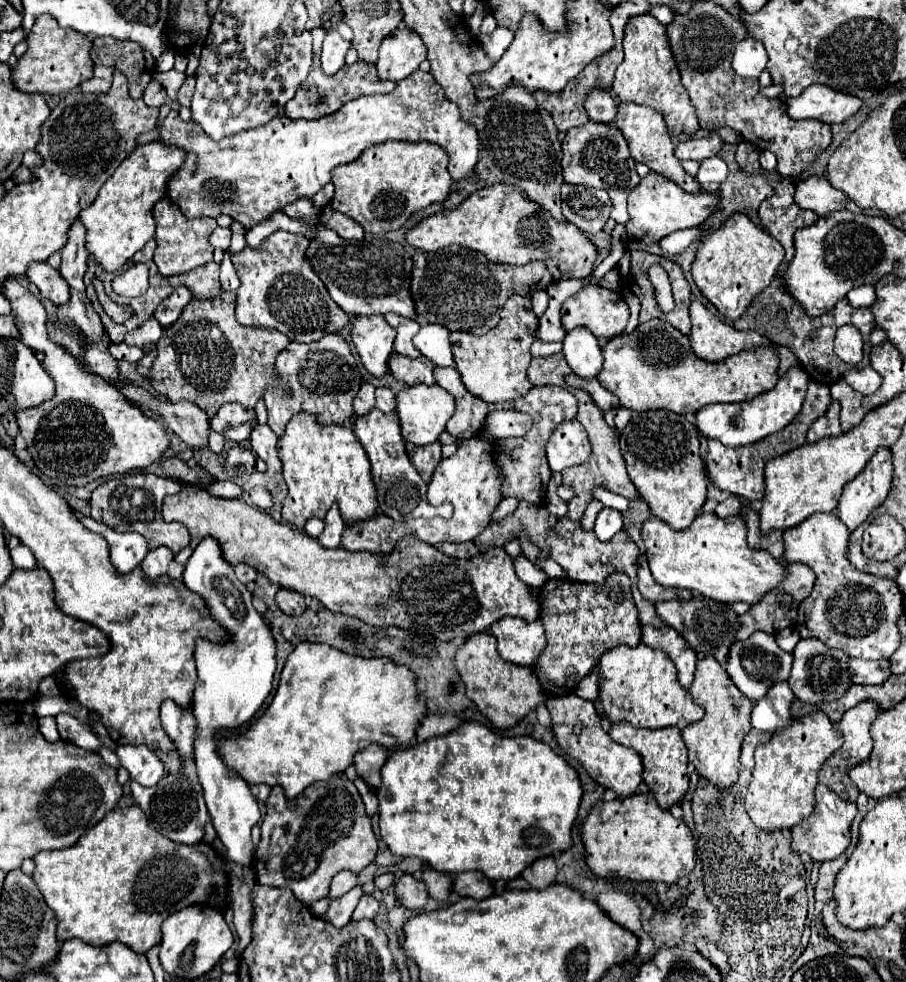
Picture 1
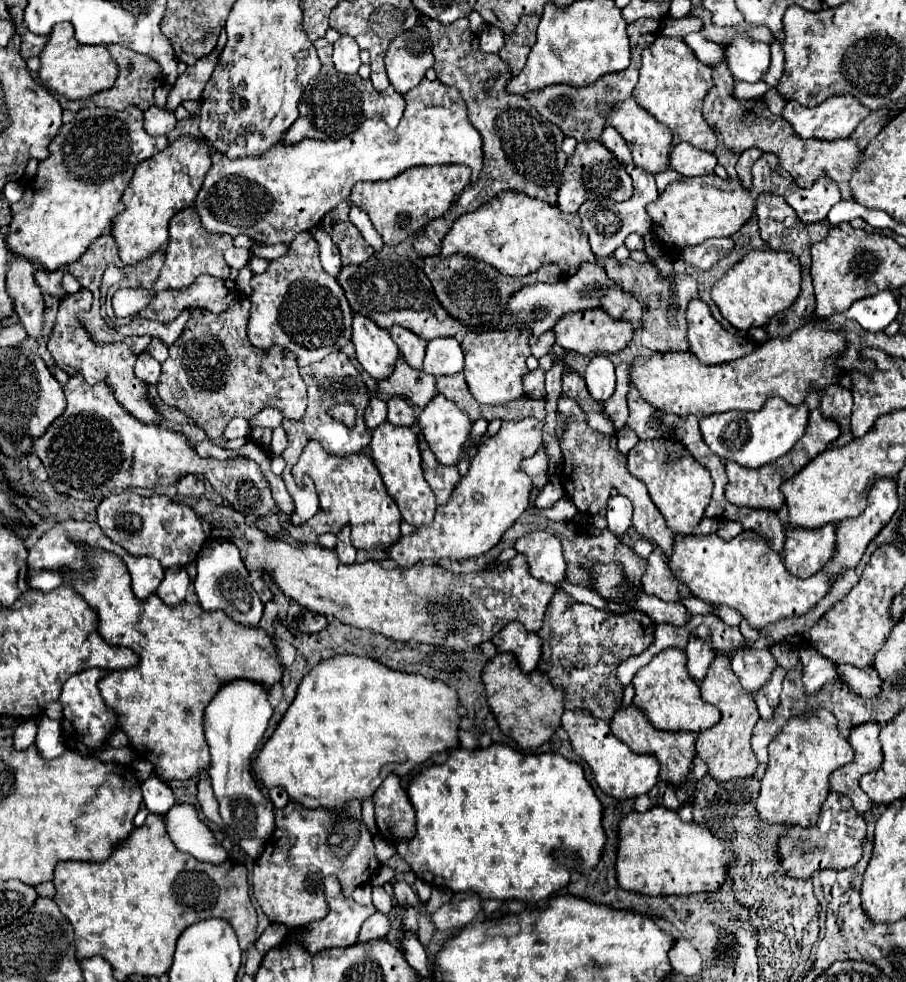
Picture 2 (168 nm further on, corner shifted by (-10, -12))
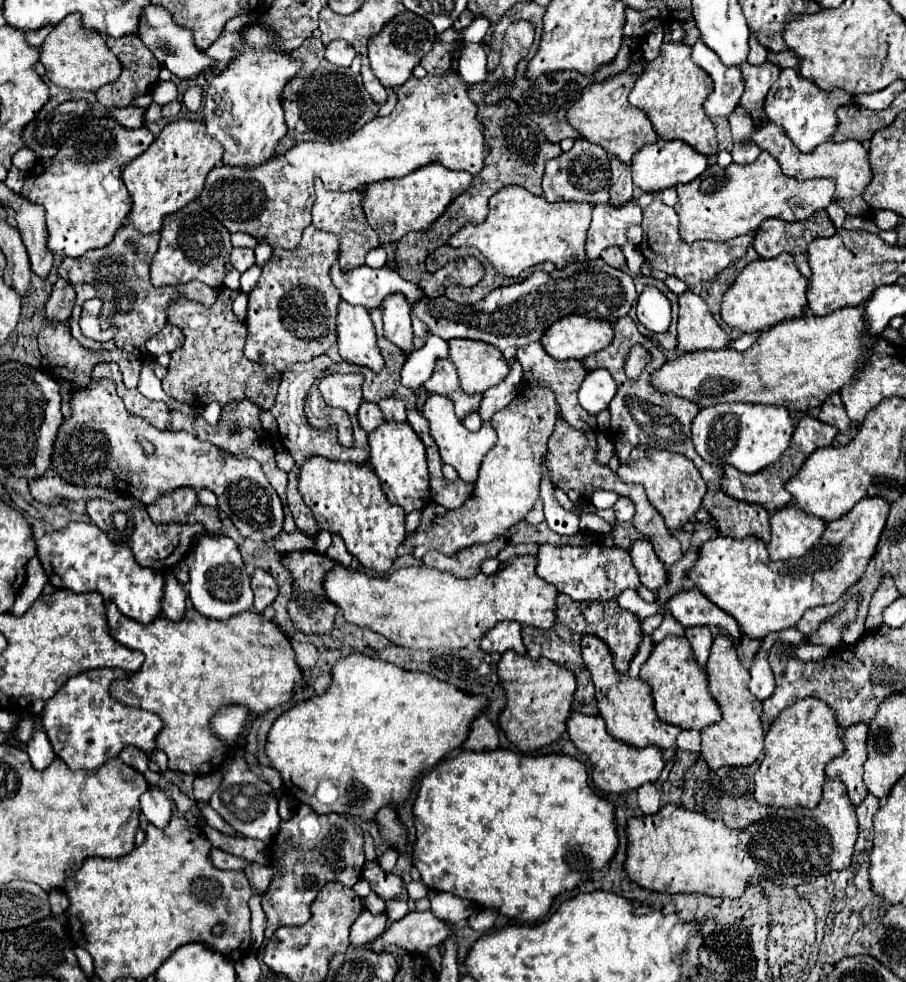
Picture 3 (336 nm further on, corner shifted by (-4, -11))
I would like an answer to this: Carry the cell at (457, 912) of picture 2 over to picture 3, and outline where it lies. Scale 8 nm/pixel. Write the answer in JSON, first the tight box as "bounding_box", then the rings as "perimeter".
{"bounding_box":[372,911,452,953],"perimeter":[[[412,911],[404,919],[392,923],[380,939],[372,941],[374,951],[384,951],[386,945],[396,943],[408,953],[424,953],[430,945],[440,945],[452,933],[452,925],[438,919],[432,911]]]}

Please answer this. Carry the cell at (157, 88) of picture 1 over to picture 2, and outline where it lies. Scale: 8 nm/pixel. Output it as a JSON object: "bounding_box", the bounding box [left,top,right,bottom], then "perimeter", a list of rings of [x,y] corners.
{"bounding_box":[144,106,176,136],"perimeter":[[[152,106],[144,112],[144,128],[152,136],[168,134],[174,126],[176,126],[174,112],[162,112],[162,108],[156,108],[156,106]]]}

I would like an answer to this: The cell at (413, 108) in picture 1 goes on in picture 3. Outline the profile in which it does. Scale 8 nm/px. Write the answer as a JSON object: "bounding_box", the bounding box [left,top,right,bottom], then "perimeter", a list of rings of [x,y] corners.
{"bounding_box":[198,75,486,249],"perimeter":[[[426,75],[424,79],[410,77],[398,89],[398,103],[388,117],[376,117],[368,121],[362,129],[358,129],[342,143],[328,145],[320,141],[302,141],[286,153],[272,155],[266,163],[260,163],[256,167],[214,167],[206,177],[206,185],[198,201],[206,211],[214,213],[230,233],[248,233],[258,241],[266,241],[272,249],[296,249],[304,227],[308,227],[312,219],[310,207],[314,199],[314,179],[322,179],[328,191],[354,191],[382,179],[404,177],[428,163],[440,163],[446,169],[462,169],[470,175],[476,175],[484,165],[486,145],[482,127],[476,121],[476,105],[470,101],[466,89],[468,85],[458,75]]]}

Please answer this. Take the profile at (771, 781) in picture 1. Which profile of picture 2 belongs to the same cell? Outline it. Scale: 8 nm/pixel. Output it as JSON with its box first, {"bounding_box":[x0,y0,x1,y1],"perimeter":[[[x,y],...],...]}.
{"bounding_box":[756,708,854,826],"perimeter":[[[818,708],[804,716],[794,716],[770,742],[770,762],[760,782],[760,796],[756,800],[758,816],[766,822],[812,826],[818,820],[820,806],[830,794],[828,776],[848,764],[854,756],[852,746],[836,728],[832,712]]]}

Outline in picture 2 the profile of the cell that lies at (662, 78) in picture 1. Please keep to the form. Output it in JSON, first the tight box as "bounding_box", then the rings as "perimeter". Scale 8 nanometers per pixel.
{"bounding_box":[634,34,716,152],"perimeter":[[[658,34],[654,44],[642,52],[640,80],[634,88],[634,98],[638,106],[672,130],[676,144],[688,142],[704,152],[714,152],[716,132],[702,118],[702,102],[712,86],[712,70],[694,56],[692,48],[688,48],[682,38]]]}

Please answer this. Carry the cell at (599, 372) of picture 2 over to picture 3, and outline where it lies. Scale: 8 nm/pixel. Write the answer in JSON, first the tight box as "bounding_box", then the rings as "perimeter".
{"bounding_box":[578,369,616,413],"perimeter":[[[594,369],[582,381],[578,401],[586,411],[600,413],[610,405],[614,395],[616,395],[616,383],[612,375],[608,375],[606,369]]]}

